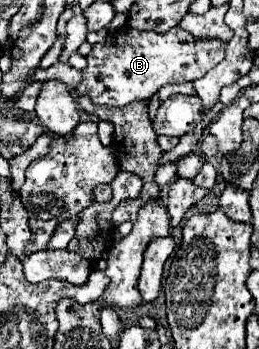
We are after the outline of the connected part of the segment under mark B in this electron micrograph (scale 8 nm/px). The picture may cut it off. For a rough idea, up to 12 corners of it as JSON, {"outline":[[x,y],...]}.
{"outline":[[123,26],[93,46],[75,92],[149,100],[203,78],[223,40]]}

